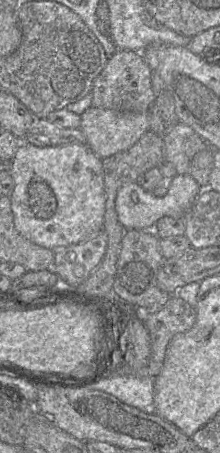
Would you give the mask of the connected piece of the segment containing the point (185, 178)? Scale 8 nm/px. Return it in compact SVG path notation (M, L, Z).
M188 173L177 174L168 181L168 191L163 197L156 197L153 192L144 189L138 182L125 184L119 189L116 197L118 219L126 230L153 230L162 217L183 217L202 190Z

